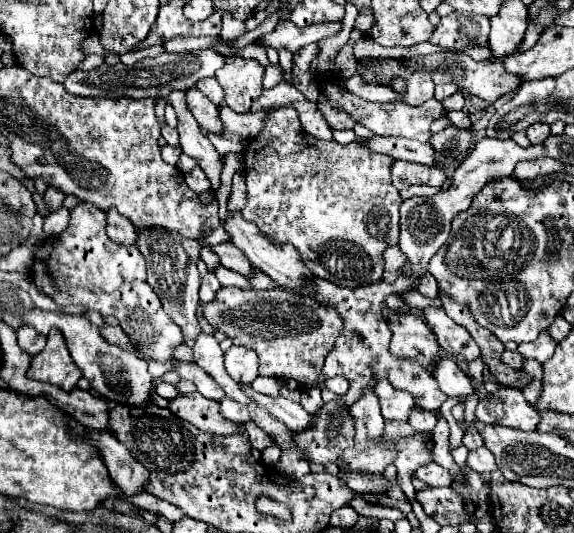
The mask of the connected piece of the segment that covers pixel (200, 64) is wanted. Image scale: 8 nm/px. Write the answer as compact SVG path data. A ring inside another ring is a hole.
M202 49L202 51L192 51L192 53L162 53L160 57L154 59L142 59L134 65L100 65L98 69L92 71L74 71L66 77L64 87L72 95L80 97L92 97L92 99L106 99L106 97L126 97L126 99L144 99L144 97L162 97L166 99L170 91L180 89L186 91L194 87L200 79L204 77L214 77L214 73L224 65L224 57L216 53L214 49Z

